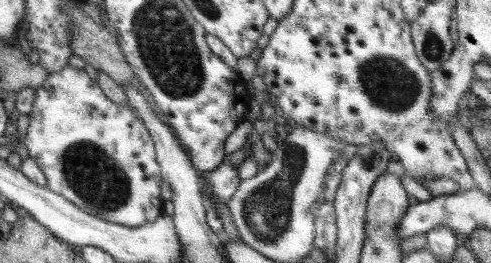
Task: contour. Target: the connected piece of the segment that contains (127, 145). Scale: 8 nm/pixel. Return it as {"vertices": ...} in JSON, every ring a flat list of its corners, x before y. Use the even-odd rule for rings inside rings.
{"vertices":[[67,66,59,72,51,73,45,79,45,82,36,88,33,110,29,111,28,117,28,131,21,142,27,145,29,157,37,163,37,166,39,166,43,172,47,180,47,188,52,192,64,196,67,200,74,202,79,209,85,210,92,216,101,217,102,220,110,221,114,224,123,224,128,227,140,227,141,225,151,224,151,222,155,222,155,220,158,220,165,214,165,201,162,198,162,170,157,161,157,149,154,147,154,140,150,137,150,132,132,108,127,104,124,105,123,103,119,104,112,101,110,97,106,95,103,88,97,84,97,81,87,75,83,67,74,68]]}

